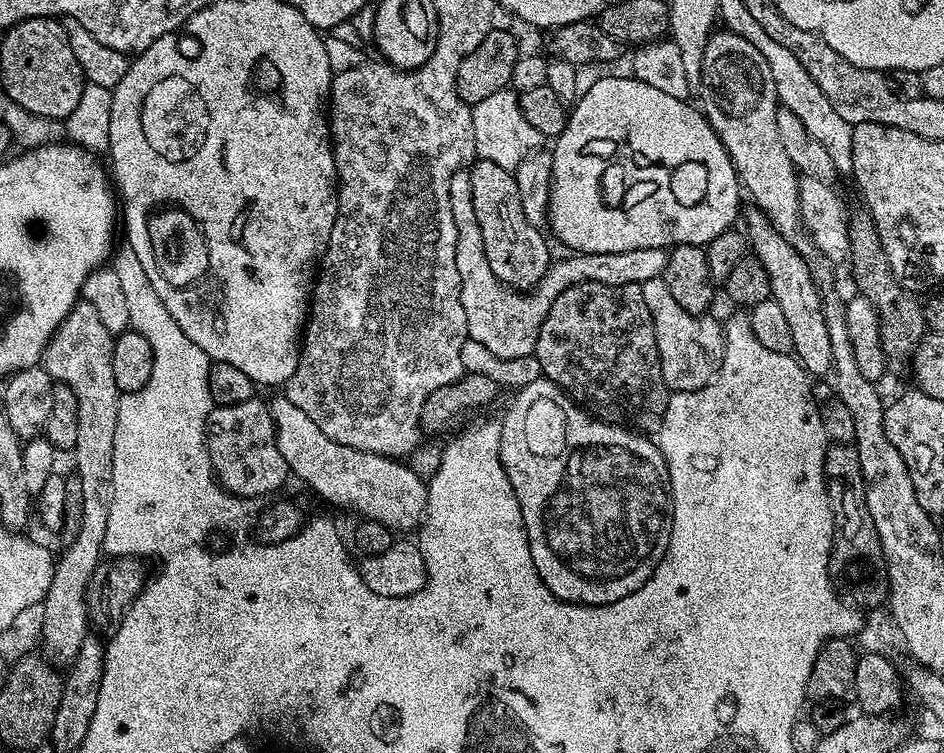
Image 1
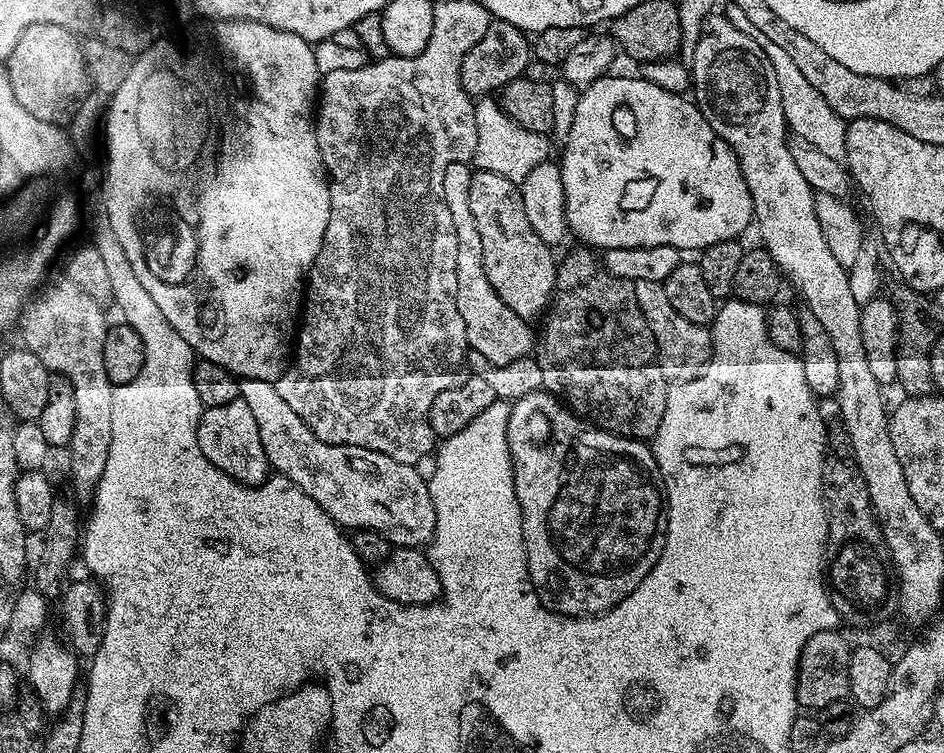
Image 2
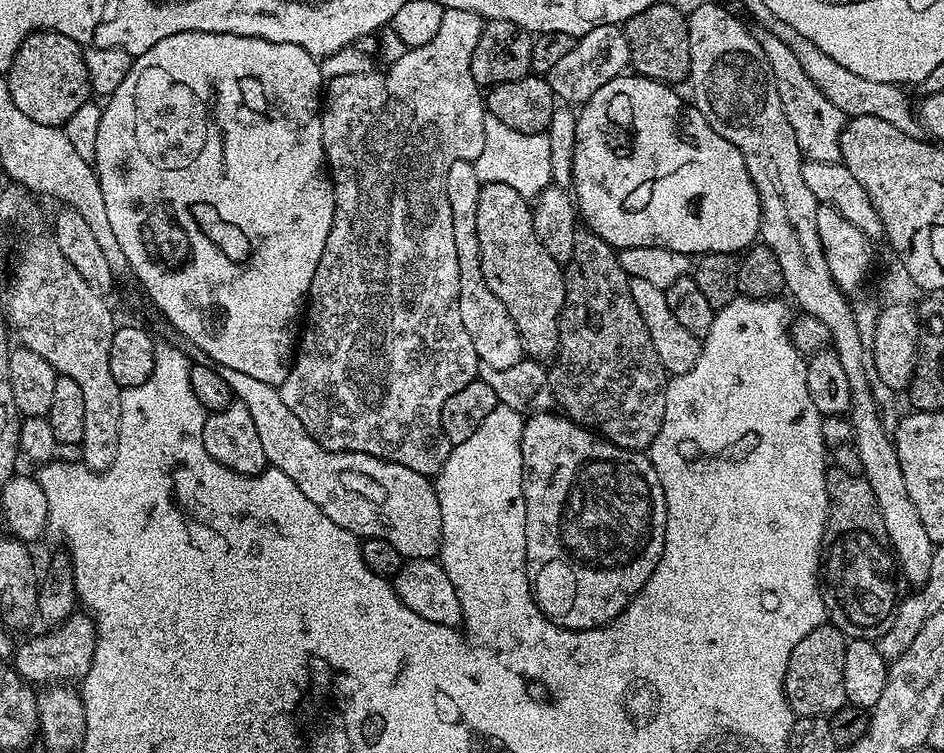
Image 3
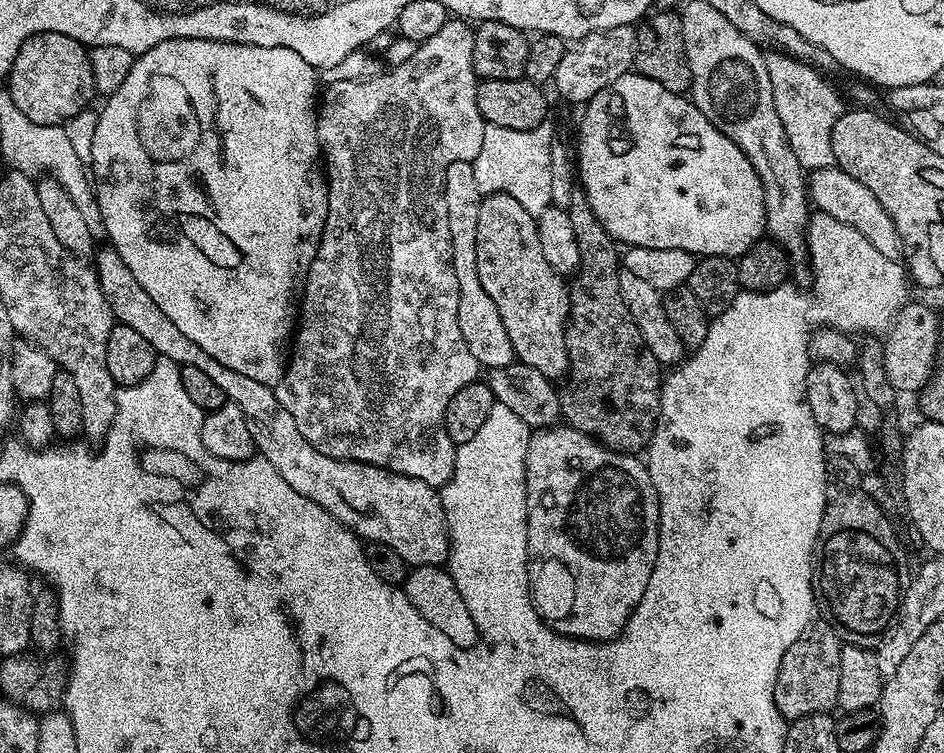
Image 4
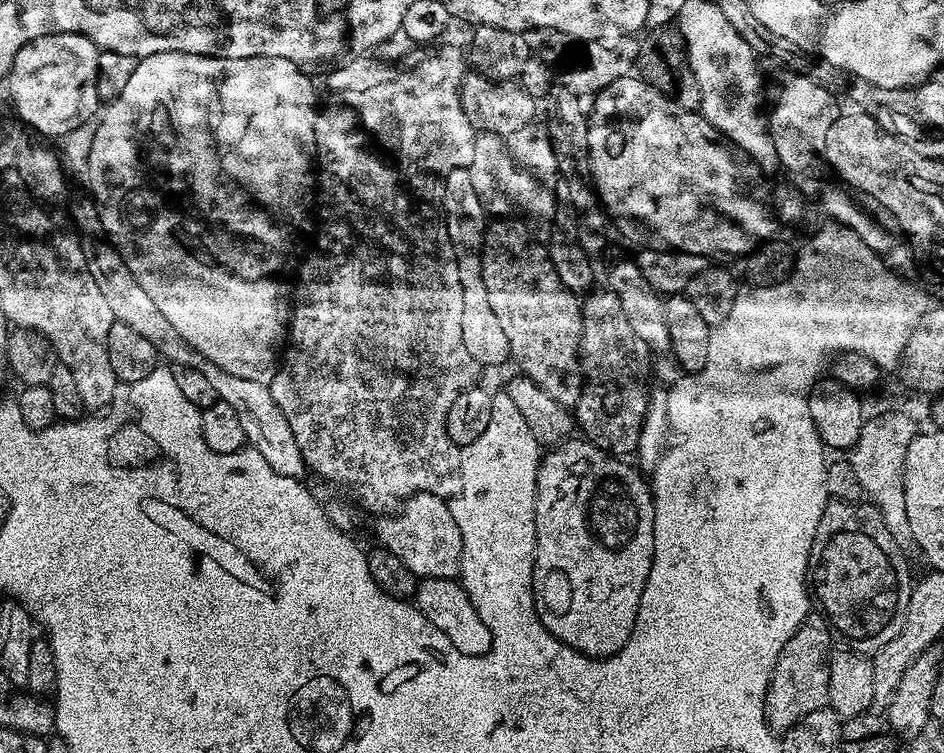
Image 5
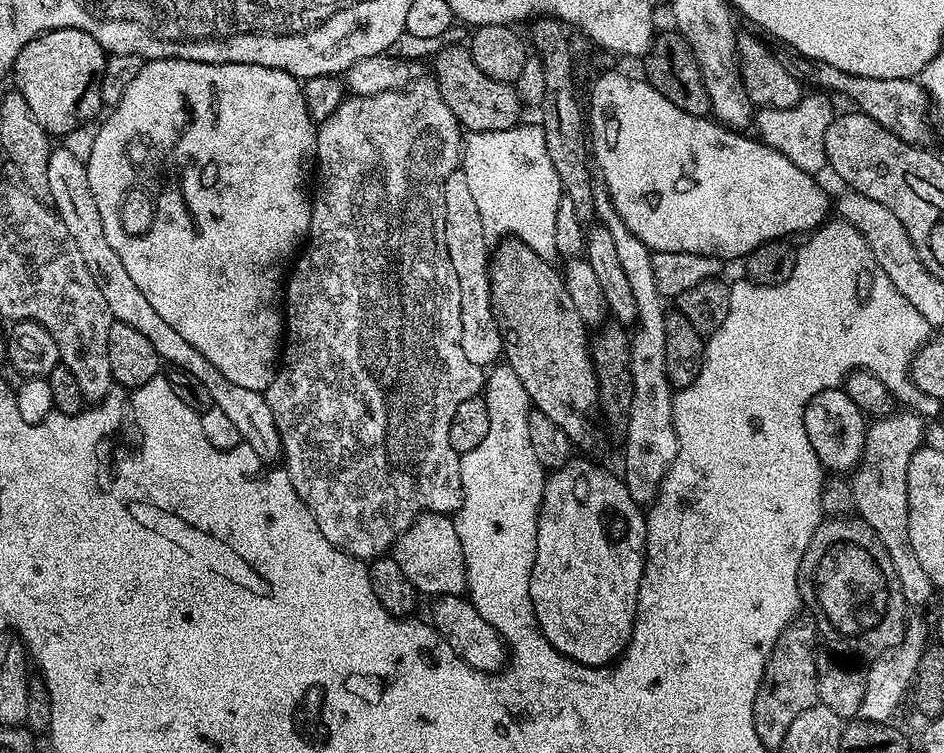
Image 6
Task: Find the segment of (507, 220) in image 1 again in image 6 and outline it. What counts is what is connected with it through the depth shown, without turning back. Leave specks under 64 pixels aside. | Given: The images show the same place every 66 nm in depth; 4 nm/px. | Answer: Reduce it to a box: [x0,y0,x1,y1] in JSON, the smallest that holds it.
[490,238,600,449]

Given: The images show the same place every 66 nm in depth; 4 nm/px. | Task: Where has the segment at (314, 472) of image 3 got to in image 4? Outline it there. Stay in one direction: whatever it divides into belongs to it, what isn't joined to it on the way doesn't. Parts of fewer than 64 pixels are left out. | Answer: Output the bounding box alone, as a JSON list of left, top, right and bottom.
[94,246,450,568]

